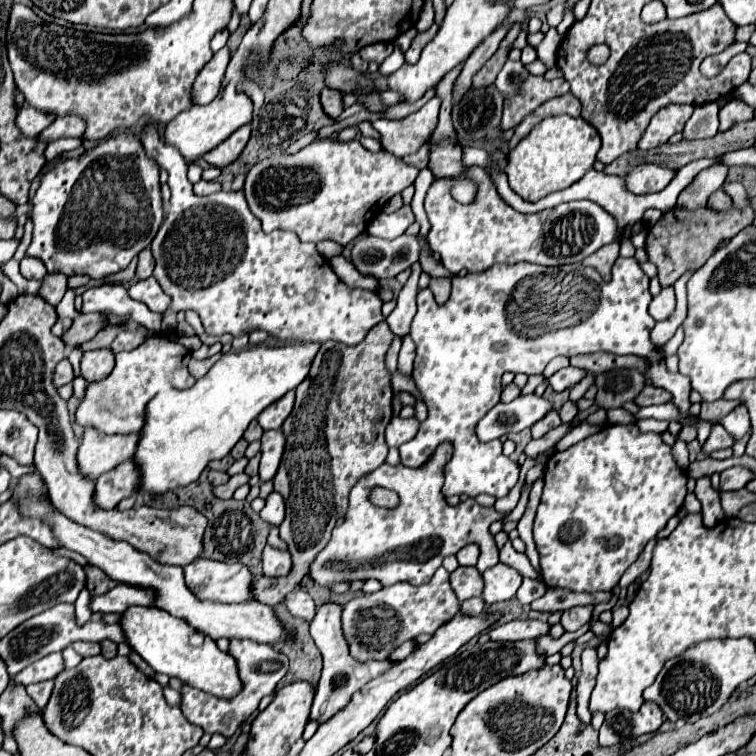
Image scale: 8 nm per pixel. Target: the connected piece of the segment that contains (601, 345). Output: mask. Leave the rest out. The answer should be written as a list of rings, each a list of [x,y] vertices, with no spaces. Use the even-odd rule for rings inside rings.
[[[617,258],[613,266],[611,280],[605,282],[595,268],[587,268],[583,264],[567,264],[559,268],[547,268],[539,264],[519,262],[513,266],[495,264],[493,268],[481,274],[453,276],[453,292],[447,304],[435,304],[434,295],[429,288],[417,294],[417,314],[411,324],[411,340],[417,346],[417,358],[413,364],[413,378],[417,388],[423,394],[423,400],[429,408],[427,420],[421,424],[417,436],[399,446],[401,462],[409,468],[421,468],[437,450],[439,442],[451,442],[453,454],[445,464],[445,484],[443,494],[493,494],[495,498],[507,496],[507,492],[519,480],[519,466],[503,456],[502,443],[499,439],[481,442],[475,436],[475,424],[499,402],[501,396],[501,376],[505,372],[513,374],[541,374],[543,368],[557,356],[577,356],[577,354],[593,354],[593,352],[611,352],[611,354],[631,354],[639,356],[647,362],[647,370],[643,376],[655,388],[663,388],[671,394],[671,404],[677,406],[679,418],[683,426],[693,426],[691,422],[691,384],[683,374],[671,374],[665,366],[665,358],[659,354],[659,348],[651,342],[649,334],[655,326],[655,320],[647,312],[651,294],[649,294],[649,278],[641,270],[635,258]]]

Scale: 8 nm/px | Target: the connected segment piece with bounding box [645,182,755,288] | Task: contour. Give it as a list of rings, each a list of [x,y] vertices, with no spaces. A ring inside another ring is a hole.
[[[729,182],[729,184],[723,184],[723,190],[733,200],[733,206],[729,210],[717,212],[709,208],[695,208],[695,210],[673,208],[665,212],[661,220],[657,220],[657,224],[653,224],[653,228],[649,230],[645,240],[645,252],[649,262],[657,266],[657,278],[661,282],[661,288],[673,286],[677,278],[681,278],[687,270],[691,272],[699,270],[723,242],[731,240],[737,232],[753,224],[755,212],[751,208],[745,188],[739,182]]]

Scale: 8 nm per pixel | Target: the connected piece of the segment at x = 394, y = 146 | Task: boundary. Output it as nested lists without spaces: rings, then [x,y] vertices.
[[[435,96],[421,110],[417,110],[415,114],[407,118],[401,118],[401,120],[381,118],[381,120],[371,122],[371,126],[381,136],[383,150],[399,158],[417,152],[425,144],[425,140],[431,138],[437,126],[439,106],[441,106],[441,100]]]

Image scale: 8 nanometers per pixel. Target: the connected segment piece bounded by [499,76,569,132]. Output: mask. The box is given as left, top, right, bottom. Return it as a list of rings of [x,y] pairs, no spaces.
[[[527,76],[525,84],[521,84],[521,92],[517,92],[517,96],[509,96],[509,100],[503,102],[503,118],[499,128],[503,132],[515,128],[535,108],[567,92],[569,92],[569,82],[565,78],[545,80],[543,76]]]

